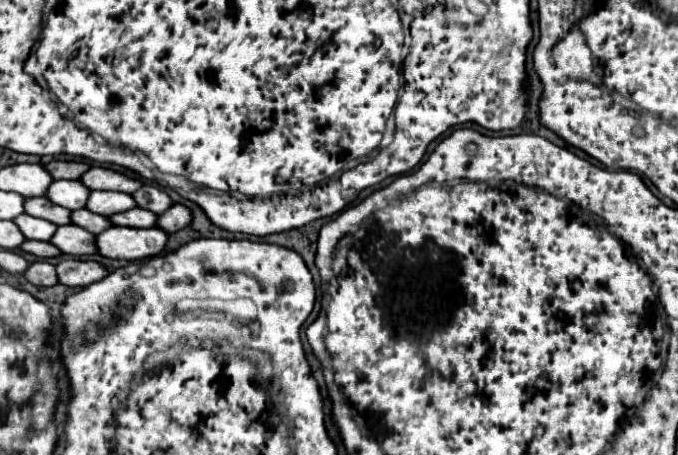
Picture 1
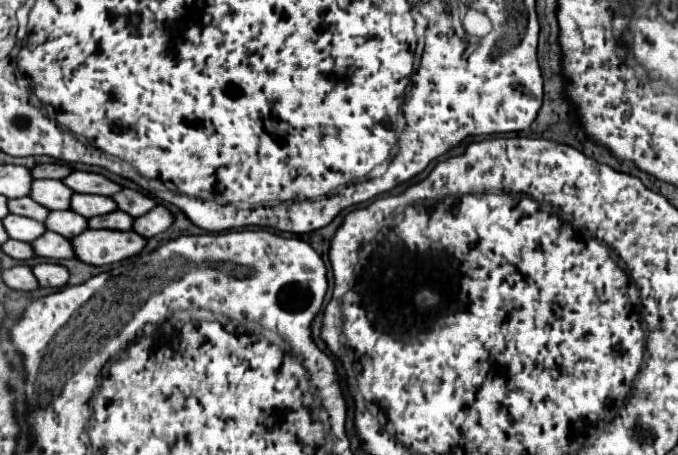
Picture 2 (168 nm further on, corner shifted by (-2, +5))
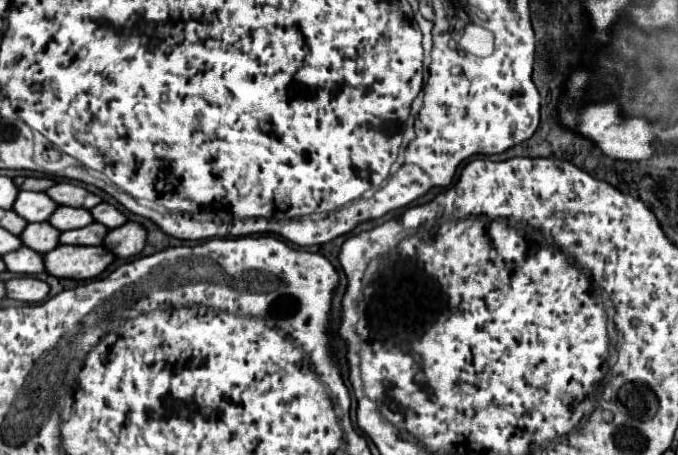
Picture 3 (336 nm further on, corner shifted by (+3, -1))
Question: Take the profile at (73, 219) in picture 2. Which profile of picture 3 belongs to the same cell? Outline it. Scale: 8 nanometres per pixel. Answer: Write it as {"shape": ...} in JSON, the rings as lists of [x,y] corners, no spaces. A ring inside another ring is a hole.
{"shape":[[[46,221],[42,223],[28,223],[26,229],[20,235],[22,243],[38,253],[48,253],[54,247],[58,247],[58,239],[60,239],[60,231],[56,231],[56,227],[48,225]]]}

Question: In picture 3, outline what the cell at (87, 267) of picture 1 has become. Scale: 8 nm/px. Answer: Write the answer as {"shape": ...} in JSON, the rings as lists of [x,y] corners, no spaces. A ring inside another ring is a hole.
{"shape":[[[28,275],[10,279],[6,287],[8,287],[6,297],[26,301],[26,303],[40,303],[50,293],[50,285],[46,281],[36,279],[36,277],[28,277]]]}

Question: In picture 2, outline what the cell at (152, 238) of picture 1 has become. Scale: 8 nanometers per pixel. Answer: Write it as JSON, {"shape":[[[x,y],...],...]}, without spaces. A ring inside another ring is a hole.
{"shape":[[[87,229],[71,239],[75,257],[87,265],[111,265],[133,255],[139,255],[145,247],[145,239],[133,231],[109,231]]]}

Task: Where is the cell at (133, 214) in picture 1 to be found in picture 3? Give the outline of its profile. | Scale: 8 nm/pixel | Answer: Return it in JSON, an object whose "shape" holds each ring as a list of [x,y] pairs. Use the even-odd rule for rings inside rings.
{"shape":[[[90,223],[86,227],[80,229],[72,229],[72,231],[64,231],[60,235],[60,243],[68,243],[68,245],[100,245],[104,243],[104,237],[108,235],[110,229],[100,227],[100,223]]]}

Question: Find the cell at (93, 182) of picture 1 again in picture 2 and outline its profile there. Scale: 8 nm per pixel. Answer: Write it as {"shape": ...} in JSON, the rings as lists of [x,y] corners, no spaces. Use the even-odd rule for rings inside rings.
{"shape":[[[73,171],[69,177],[63,179],[63,183],[75,193],[105,195],[105,197],[111,197],[113,193],[117,193],[113,189],[121,189],[117,183],[109,181],[107,177],[97,175],[97,173],[87,173],[87,171]]]}

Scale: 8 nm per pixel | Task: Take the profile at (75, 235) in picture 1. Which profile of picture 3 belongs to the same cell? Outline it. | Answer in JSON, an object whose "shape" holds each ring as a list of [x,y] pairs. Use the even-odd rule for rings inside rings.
{"shape":[[[20,247],[18,251],[6,253],[2,259],[8,271],[18,273],[18,275],[34,275],[34,273],[44,271],[44,255],[32,251],[30,247]]]}

